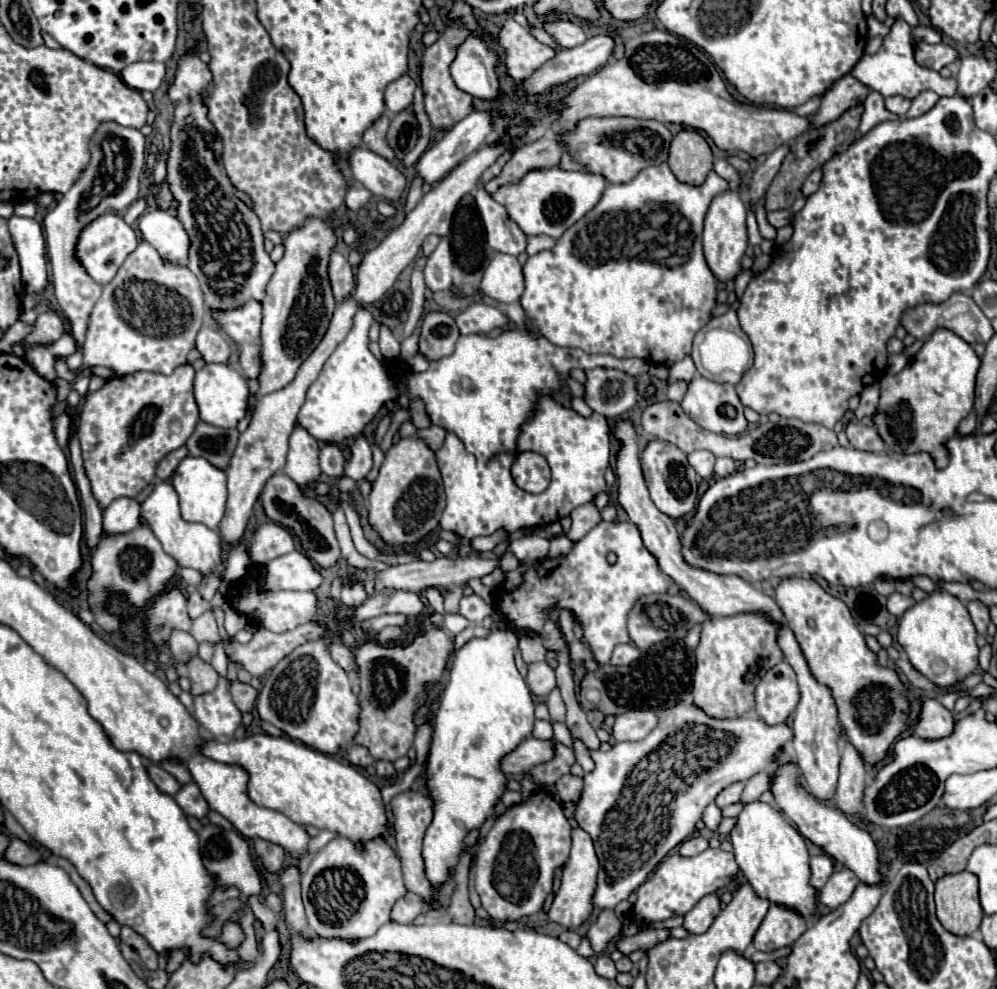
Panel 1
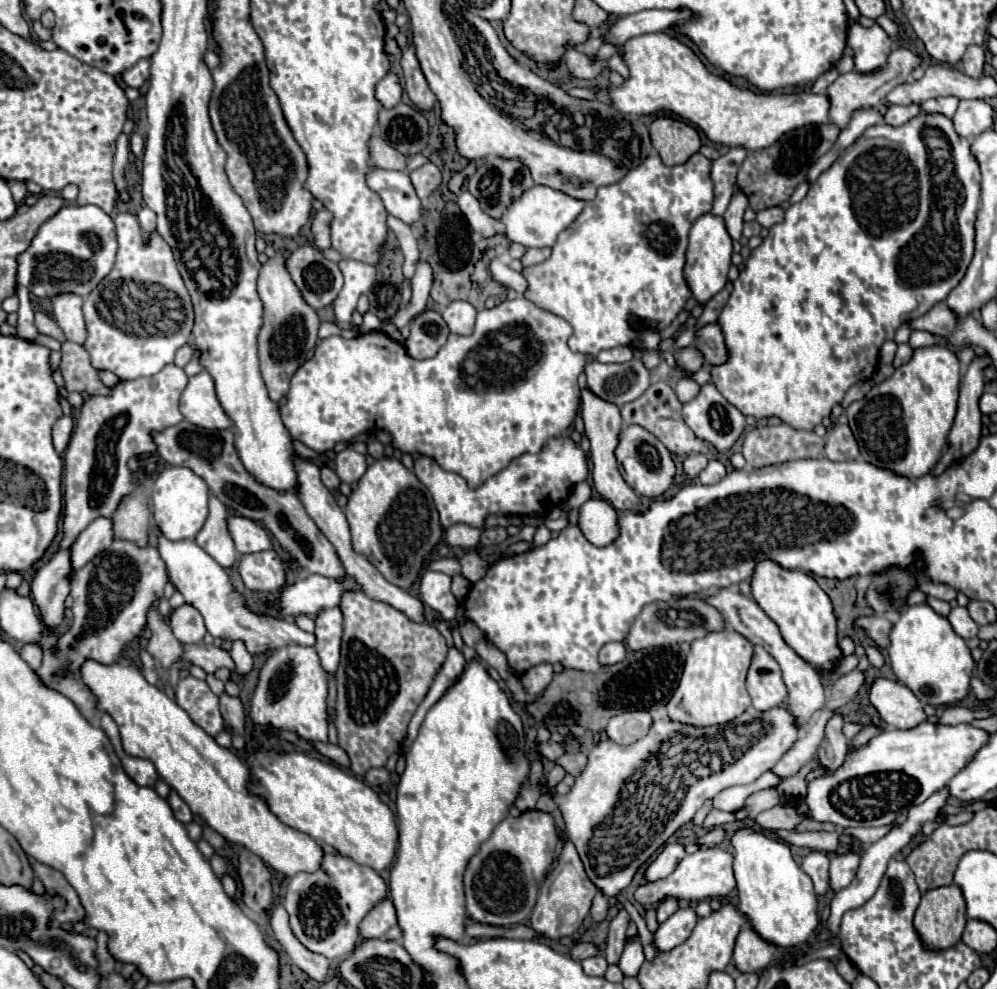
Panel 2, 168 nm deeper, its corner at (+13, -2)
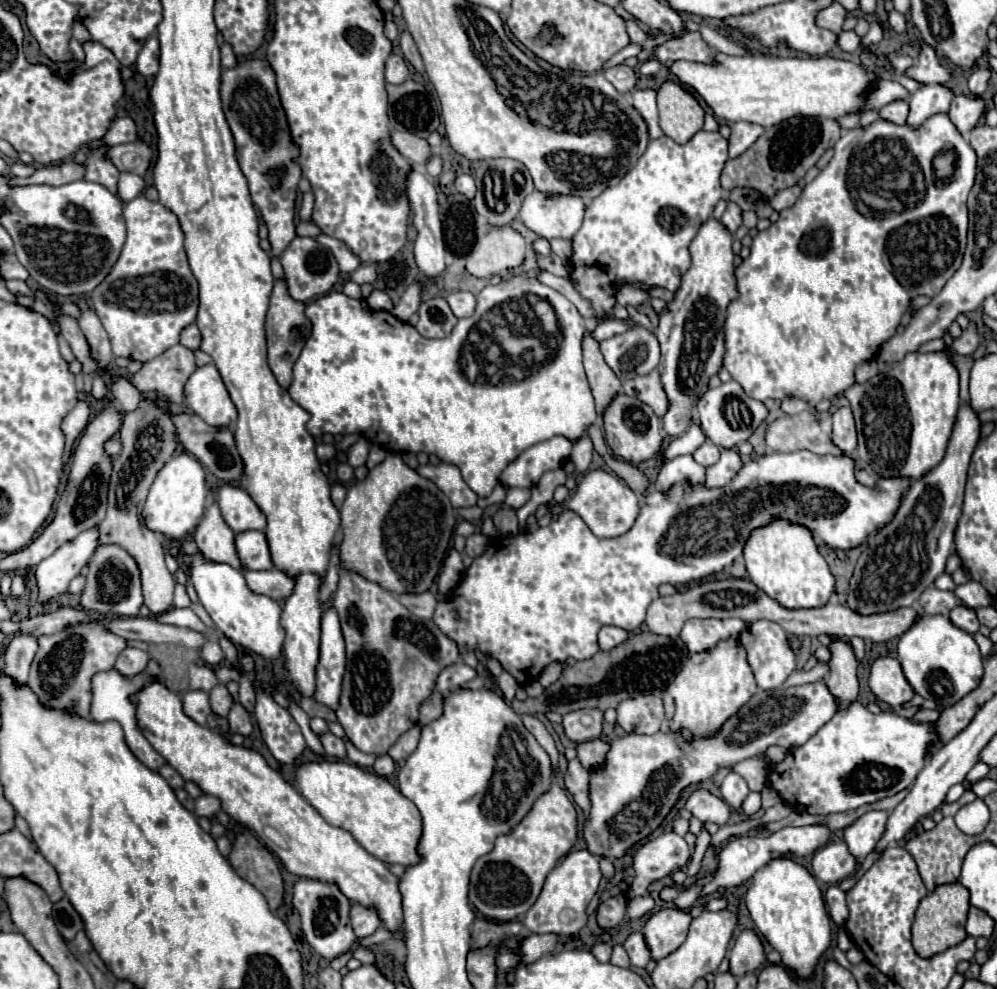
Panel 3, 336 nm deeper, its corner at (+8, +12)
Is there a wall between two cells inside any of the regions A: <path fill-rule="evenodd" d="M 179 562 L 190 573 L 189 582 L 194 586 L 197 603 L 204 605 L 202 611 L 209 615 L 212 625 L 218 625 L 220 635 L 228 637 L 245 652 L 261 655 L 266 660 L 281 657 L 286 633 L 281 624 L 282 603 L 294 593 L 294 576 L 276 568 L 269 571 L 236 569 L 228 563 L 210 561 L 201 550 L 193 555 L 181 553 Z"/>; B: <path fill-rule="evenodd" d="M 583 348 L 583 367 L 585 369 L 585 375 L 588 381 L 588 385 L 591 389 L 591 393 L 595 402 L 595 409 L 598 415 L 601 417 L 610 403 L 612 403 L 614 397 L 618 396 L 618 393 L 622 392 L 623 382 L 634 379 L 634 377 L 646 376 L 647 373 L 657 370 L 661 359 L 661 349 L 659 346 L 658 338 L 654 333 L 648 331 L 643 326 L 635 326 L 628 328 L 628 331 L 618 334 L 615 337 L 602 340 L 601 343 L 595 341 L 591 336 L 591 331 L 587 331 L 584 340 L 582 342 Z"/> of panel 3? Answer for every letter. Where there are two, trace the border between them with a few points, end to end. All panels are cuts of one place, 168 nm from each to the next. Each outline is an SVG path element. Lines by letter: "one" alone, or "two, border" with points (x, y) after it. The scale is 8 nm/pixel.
A: two, border (245, 570), (245, 582), (254, 592), (265, 594), (281, 603)
B: two, border (599, 343), (598, 348), (602, 359), (622, 382)

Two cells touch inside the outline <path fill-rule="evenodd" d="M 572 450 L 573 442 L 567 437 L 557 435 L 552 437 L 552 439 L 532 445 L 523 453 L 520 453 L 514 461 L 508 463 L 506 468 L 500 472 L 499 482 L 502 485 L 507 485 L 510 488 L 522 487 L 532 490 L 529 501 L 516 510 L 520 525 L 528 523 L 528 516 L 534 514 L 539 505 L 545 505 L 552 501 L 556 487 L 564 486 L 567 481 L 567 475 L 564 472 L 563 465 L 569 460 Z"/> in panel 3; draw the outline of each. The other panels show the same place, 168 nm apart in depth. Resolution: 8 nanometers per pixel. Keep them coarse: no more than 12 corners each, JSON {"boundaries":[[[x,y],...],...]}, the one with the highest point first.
{"boundaries":[[[557,435],[532,445],[500,472],[508,487],[531,489],[563,468],[573,442]],[[563,468],[544,473],[529,501],[516,510],[520,525],[552,501],[567,481]]]}

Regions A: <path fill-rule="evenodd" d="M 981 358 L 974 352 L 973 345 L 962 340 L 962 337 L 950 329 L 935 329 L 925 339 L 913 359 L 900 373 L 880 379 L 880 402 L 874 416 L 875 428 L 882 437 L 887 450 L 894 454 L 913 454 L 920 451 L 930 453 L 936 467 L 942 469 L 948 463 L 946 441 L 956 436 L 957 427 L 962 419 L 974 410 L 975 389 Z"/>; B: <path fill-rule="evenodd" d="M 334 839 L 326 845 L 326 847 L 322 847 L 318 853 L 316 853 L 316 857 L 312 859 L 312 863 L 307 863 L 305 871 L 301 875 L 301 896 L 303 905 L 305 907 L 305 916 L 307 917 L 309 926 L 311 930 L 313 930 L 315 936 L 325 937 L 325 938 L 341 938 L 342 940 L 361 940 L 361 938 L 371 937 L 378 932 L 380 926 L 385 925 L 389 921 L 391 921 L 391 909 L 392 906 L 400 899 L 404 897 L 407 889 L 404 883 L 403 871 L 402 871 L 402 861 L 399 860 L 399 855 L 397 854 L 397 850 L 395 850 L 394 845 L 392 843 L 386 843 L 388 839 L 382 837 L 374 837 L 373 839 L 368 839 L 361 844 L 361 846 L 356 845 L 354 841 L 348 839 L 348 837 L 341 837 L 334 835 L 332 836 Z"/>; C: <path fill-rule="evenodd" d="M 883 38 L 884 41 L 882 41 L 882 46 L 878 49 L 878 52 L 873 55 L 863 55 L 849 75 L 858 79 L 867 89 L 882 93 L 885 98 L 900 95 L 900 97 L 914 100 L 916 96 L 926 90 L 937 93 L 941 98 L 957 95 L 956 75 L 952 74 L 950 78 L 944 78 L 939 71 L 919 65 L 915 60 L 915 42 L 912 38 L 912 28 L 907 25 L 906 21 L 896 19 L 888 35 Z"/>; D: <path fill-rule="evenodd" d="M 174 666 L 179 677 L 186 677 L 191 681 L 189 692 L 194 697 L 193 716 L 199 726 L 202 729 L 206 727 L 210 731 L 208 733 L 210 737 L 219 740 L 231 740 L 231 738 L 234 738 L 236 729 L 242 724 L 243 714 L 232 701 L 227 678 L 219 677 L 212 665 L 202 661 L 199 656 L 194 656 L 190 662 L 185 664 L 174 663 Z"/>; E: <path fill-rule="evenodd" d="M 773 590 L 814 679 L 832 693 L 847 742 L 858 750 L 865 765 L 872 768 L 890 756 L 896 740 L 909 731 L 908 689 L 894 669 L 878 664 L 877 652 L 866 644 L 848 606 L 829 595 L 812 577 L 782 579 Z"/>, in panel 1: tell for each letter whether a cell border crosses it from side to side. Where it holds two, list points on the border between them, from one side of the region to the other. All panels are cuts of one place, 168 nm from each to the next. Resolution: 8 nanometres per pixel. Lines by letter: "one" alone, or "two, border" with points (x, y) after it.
A: one
B: one
C: one
D: two, border (219, 677), (216, 686), (212, 690), (194, 697)
E: one

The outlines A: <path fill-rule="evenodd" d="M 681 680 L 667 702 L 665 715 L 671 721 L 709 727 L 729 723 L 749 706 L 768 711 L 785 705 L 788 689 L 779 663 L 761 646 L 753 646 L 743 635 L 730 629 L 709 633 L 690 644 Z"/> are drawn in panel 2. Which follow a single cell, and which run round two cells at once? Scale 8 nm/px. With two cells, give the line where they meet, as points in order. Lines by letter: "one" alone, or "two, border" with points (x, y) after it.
A: two, border (753, 646), (745, 676), (745, 689), (748, 692), (752, 705)

